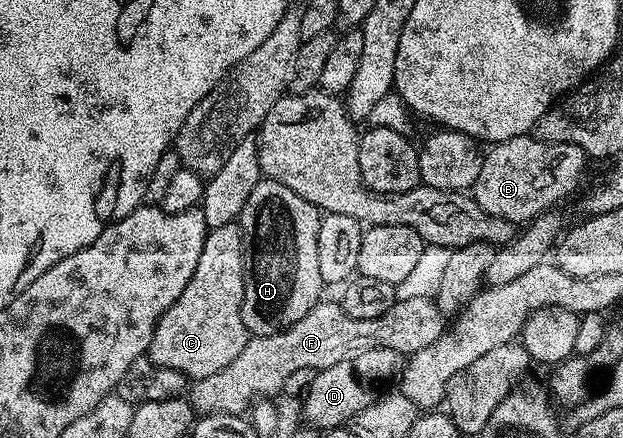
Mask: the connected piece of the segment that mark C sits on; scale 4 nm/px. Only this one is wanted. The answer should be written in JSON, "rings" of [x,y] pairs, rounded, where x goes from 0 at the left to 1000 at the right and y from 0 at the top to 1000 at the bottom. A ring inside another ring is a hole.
{"rings":[[[382,505],[368,511],[355,511],[355,521],[342,521],[332,527],[332,546],[323,566],[323,584],[316,591],[316,612],[310,612],[310,630],[303,630],[303,648],[297,648],[297,667],[291,667],[291,676],[284,676],[284,685],[278,692],[263,717],[255,726],[255,737],[249,742],[249,756],[242,769],[242,783],[236,797],[234,815],[246,822],[246,831],[252,831],[258,840],[278,840],[284,849],[291,849],[302,868],[318,868],[329,858],[342,858],[342,849],[355,849],[355,840],[361,840],[361,831],[368,831],[376,822],[387,795],[393,795],[398,776],[396,751],[390,737],[387,721],[387,694],[390,692],[390,541],[384,527]]]}

